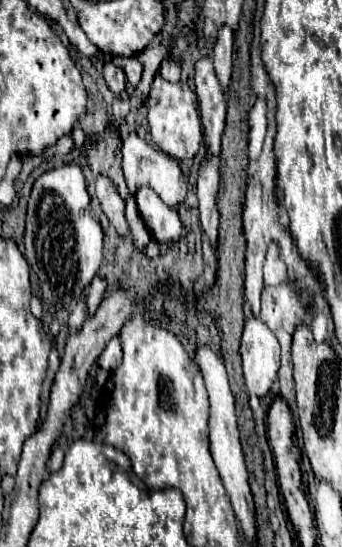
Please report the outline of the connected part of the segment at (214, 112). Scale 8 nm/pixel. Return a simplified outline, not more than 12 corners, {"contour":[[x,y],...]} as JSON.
{"contour":[[210,53],[196,63],[196,95],[206,153],[218,155],[226,97]]}

